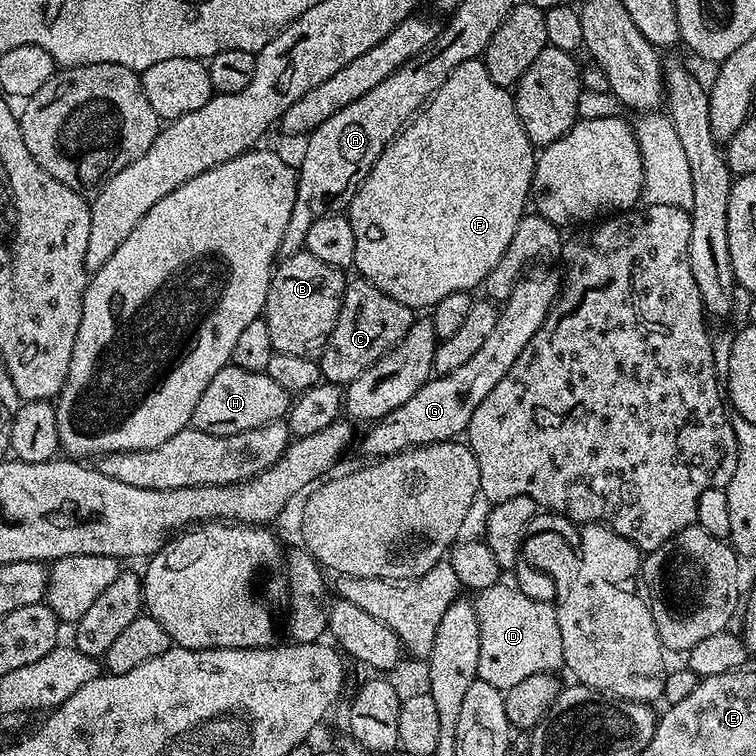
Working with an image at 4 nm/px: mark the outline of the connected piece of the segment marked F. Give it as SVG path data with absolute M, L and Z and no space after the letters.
M477 58L462 62L442 82L442 86L428 101L426 110L421 111L411 122L404 125L404 129L392 139L392 143L384 149L384 153L377 158L374 166L368 172L368 177L360 183L354 198L348 203L346 215L350 226L354 230L354 268L363 279L368 280L378 290L390 294L398 302L402 302L407 308L419 310L431 309L446 294L455 292L472 292L483 285L486 274L498 266L498 258L506 254L506 246L510 246L510 238L514 238L514 230L518 230L518 222L526 215L524 203L529 203L532 190L532 175L536 169L537 153L518 118L518 110L513 93L509 89L498 86L490 74L486 74L486 66L483 59Z

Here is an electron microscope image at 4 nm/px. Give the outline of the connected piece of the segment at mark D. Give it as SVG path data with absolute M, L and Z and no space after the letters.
M507 582L495 584L486 590L476 592L474 596L478 626L480 627L480 672L483 673L482 679L490 682L490 686L501 690L506 690L510 686L518 686L518 682L530 678L530 674L542 674L543 672L556 674L564 668L562 633L558 631L557 605L551 600L534 602L530 598L526 598L526 594L522 594L519 587L509 584Z

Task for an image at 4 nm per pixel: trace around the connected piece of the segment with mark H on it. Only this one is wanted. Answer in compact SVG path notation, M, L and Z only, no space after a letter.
M229 366L218 370L218 374L210 378L210 386L202 390L198 406L194 406L191 427L219 436L242 434L275 420L284 420L289 407L289 392L282 390L282 386L278 386L278 382L274 382L274 378L270 378L267 372L251 372Z

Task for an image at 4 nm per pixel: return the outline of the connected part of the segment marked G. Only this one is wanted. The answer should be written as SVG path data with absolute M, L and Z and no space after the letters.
M536 266L524 273L507 300L503 301L498 322L494 322L494 331L467 362L450 374L427 380L414 398L402 402L398 410L386 414L369 427L372 429L364 440L364 452L368 458L393 456L395 452L405 452L408 448L437 444L459 437L467 429L482 398L486 398L502 378L506 378L506 370L518 362L518 354L526 350L526 342L538 334L542 322L546 322L548 309L560 294L561 281L548 280L548 272L544 268L547 267Z

